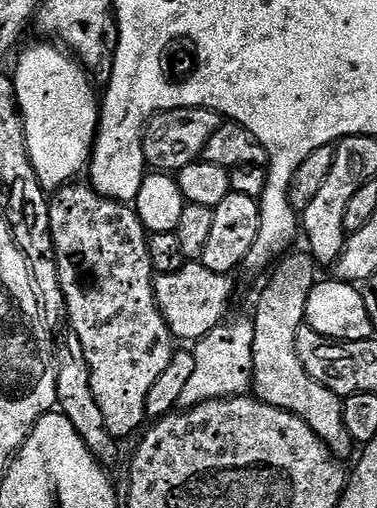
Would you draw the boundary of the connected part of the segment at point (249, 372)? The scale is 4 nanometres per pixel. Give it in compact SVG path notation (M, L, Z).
M250 319L232 321L216 326L212 331L208 331L208 335L193 342L192 352L196 359L196 368L192 370L190 380L180 395L179 410L191 409L217 397L236 397L251 392L254 384L252 363L254 322Z

